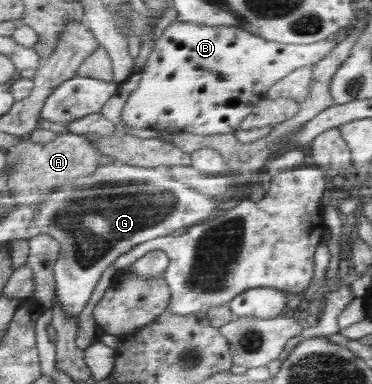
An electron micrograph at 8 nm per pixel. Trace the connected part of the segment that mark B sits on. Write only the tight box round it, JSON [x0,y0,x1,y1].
[122,21,339,135]

